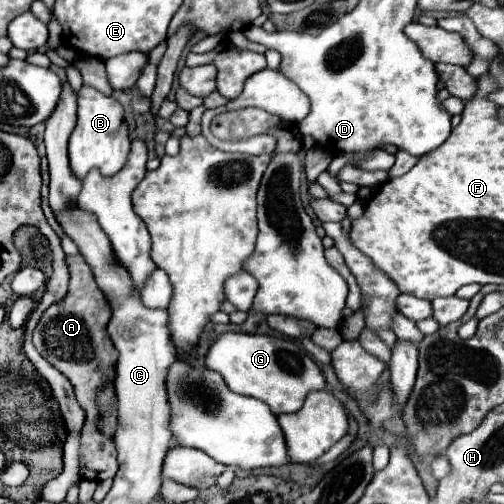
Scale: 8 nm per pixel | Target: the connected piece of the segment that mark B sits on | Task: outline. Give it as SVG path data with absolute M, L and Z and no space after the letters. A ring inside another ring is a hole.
M82 86L78 92L78 124L68 142L70 166L78 178L84 178L94 166L104 174L116 174L128 158L130 152L130 138L128 128L124 124L124 108L112 96L104 96L102 92L94 90L92 86Z

